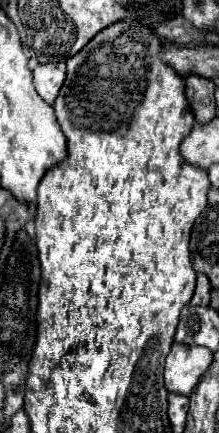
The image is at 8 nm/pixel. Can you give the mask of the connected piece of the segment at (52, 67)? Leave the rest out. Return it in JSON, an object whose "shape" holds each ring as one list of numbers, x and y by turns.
{"shape":[[57,62,57,64,39,64,35,70,33,70,33,82,35,82,35,88,37,88,37,94,53,106,63,82,65,82,65,62]]}

